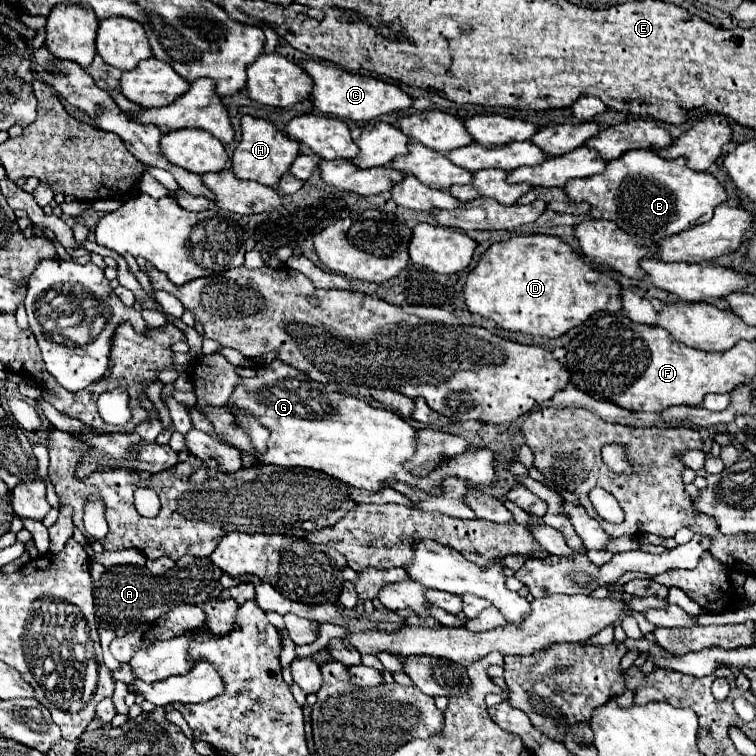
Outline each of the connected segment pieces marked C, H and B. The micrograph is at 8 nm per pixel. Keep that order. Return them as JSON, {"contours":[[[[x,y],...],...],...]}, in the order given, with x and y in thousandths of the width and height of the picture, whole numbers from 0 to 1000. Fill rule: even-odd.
{"contours":[[[[399,81],[399,89],[415,104],[413,136],[429,152],[439,152],[439,155],[450,155],[450,157],[460,157],[460,160],[492,160],[495,155],[545,142],[542,126],[537,126],[529,115],[508,110],[503,104],[476,99],[476,97],[463,97],[452,89],[431,86],[423,81]]],[[[323,152],[320,155],[320,184],[307,205],[307,226],[317,237],[341,239],[347,245],[362,247],[370,239],[370,234],[384,224],[394,202],[397,202],[397,189],[384,184],[378,176],[373,176],[362,163],[357,163],[354,157]]],[[[860,197],[831,200],[825,208],[804,213],[796,231],[757,237],[746,253],[759,269],[780,269],[799,290],[815,292],[831,311],[868,319],[934,295],[944,274],[963,263],[960,250],[942,229],[913,224],[902,208],[894,213],[876,210]]]]}

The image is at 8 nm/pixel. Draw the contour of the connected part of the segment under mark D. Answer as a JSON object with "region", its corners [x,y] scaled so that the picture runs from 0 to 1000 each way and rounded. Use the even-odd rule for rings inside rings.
{"region":[[[690,311],[653,321],[619,364],[614,396],[622,414],[651,419],[664,435],[714,446],[741,446],[786,414],[817,414],[823,380],[804,361],[775,348],[751,321],[728,311]]]}

